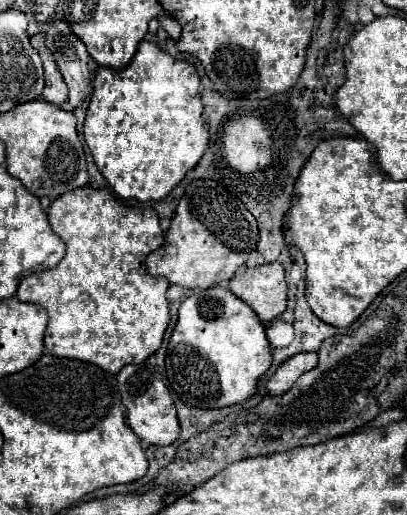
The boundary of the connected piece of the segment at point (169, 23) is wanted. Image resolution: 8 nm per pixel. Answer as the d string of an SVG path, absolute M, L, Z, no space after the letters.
M158 16L158 22L170 34L170 38L178 40L178 36L180 36L180 24L174 18L170 18L170 16Z

